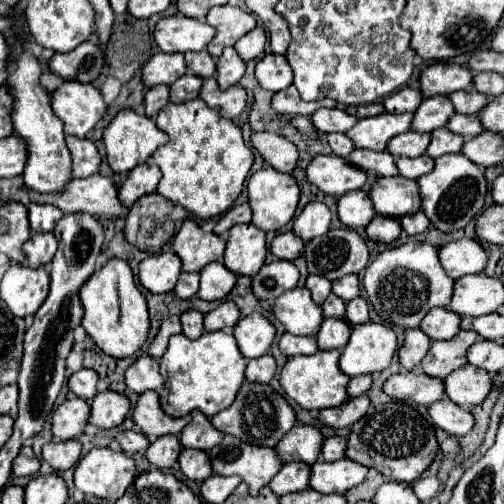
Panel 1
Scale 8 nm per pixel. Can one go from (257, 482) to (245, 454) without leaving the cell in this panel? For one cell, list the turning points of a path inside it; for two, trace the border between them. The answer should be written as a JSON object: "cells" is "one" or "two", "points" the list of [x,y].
{"cells":"one","points":[[244,469]]}

